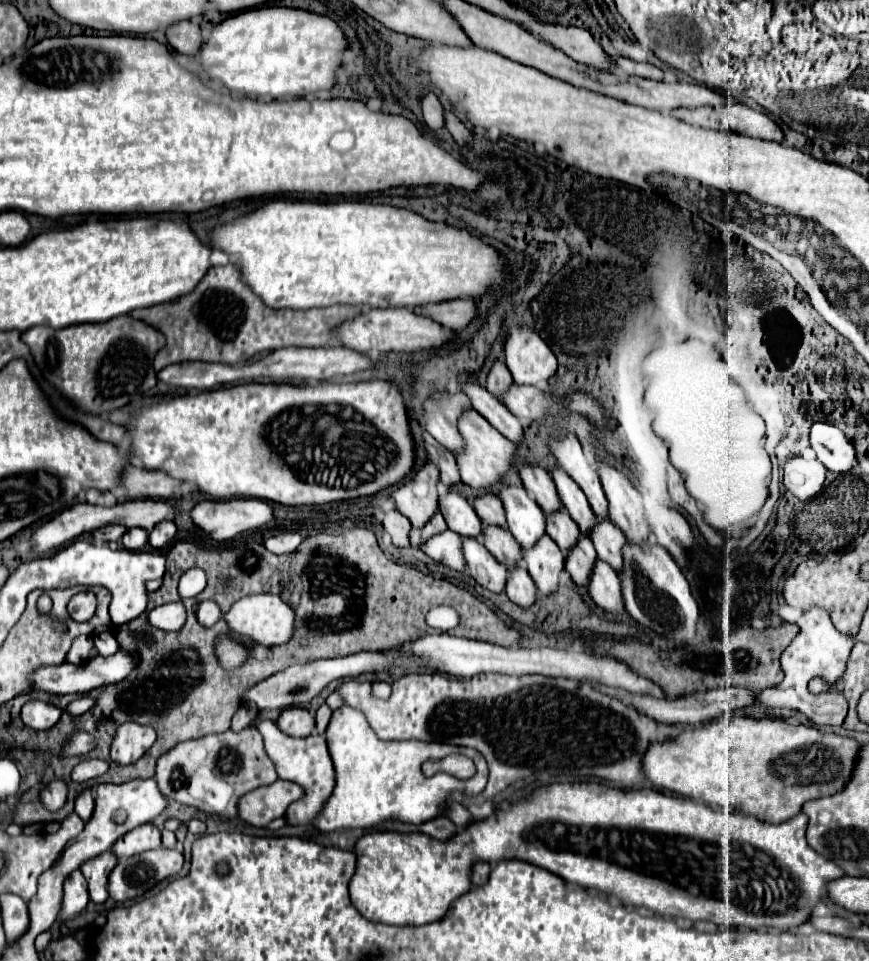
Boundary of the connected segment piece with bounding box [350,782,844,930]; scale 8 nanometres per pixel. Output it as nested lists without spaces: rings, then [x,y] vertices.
[[[582,782],[582,784],[550,784],[544,788],[538,788],[528,800],[518,802],[512,810],[508,812],[494,812],[492,816],[488,816],[484,822],[474,820],[464,832],[460,832],[458,836],[454,836],[448,842],[438,842],[432,840],[426,834],[420,832],[408,832],[408,834],[400,834],[400,832],[372,832],[366,834],[358,840],[356,844],[356,854],[358,854],[358,868],[354,878],[350,880],[350,898],[352,904],[356,904],[356,910],[372,920],[372,922],[382,922],[382,924],[400,924],[400,926],[420,926],[420,924],[430,924],[438,918],[442,918],[446,914],[446,910],[450,908],[450,904],[460,898],[462,894],[466,894],[472,884],[470,884],[470,868],[476,860],[486,860],[486,862],[498,862],[498,860],[510,860],[510,858],[518,858],[518,860],[526,860],[534,866],[546,868],[552,874],[564,878],[566,882],[578,884],[582,888],[590,888],[590,890],[598,890],[598,892],[606,892],[612,894],[616,898],[620,898],[624,904],[630,906],[646,906],[650,910],[654,910],[660,916],[666,918],[688,918],[692,922],[696,920],[710,920],[718,926],[746,926],[746,928],[758,928],[758,926],[768,926],[768,928],[780,928],[780,930],[788,930],[792,926],[798,926],[802,922],[808,920],[810,910],[826,896],[826,884],[838,876],[844,876],[844,872],[834,866],[830,860],[822,858],[820,854],[816,854],[804,834],[806,834],[806,822],[808,818],[804,814],[796,814],[794,818],[780,822],[780,824],[770,824],[764,820],[758,820],[756,816],[744,816],[744,814],[730,814],[730,812],[716,812],[710,806],[704,806],[702,802],[694,802],[682,796],[670,796],[670,794],[662,794],[658,790],[652,788],[644,788],[644,790],[618,790],[618,788],[608,788],[602,784],[594,784],[594,782]]]

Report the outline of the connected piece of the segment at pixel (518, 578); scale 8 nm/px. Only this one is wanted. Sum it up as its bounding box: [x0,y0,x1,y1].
[506,564,536,606]

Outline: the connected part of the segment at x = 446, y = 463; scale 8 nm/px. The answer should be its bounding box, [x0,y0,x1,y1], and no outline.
[424,432,460,486]

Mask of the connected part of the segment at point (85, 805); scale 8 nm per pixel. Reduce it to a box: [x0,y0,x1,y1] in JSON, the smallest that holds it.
[74,790,94,822]

